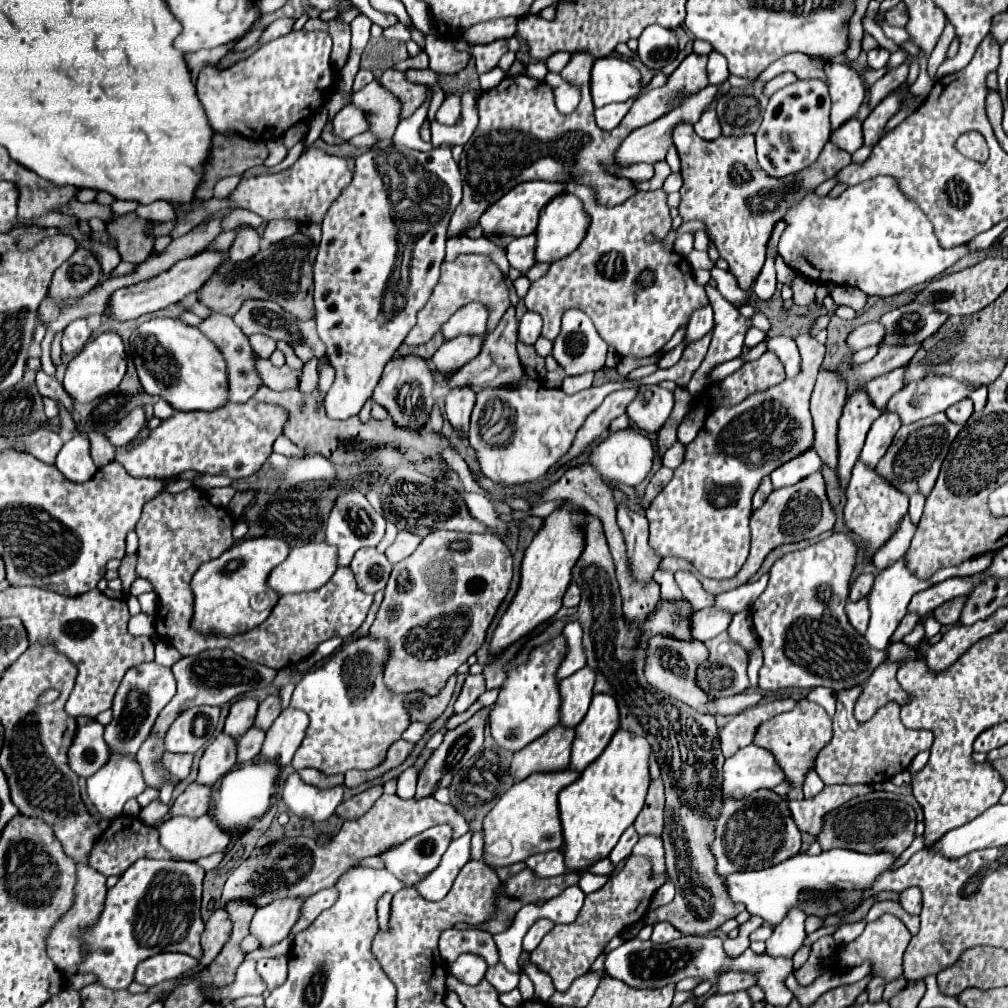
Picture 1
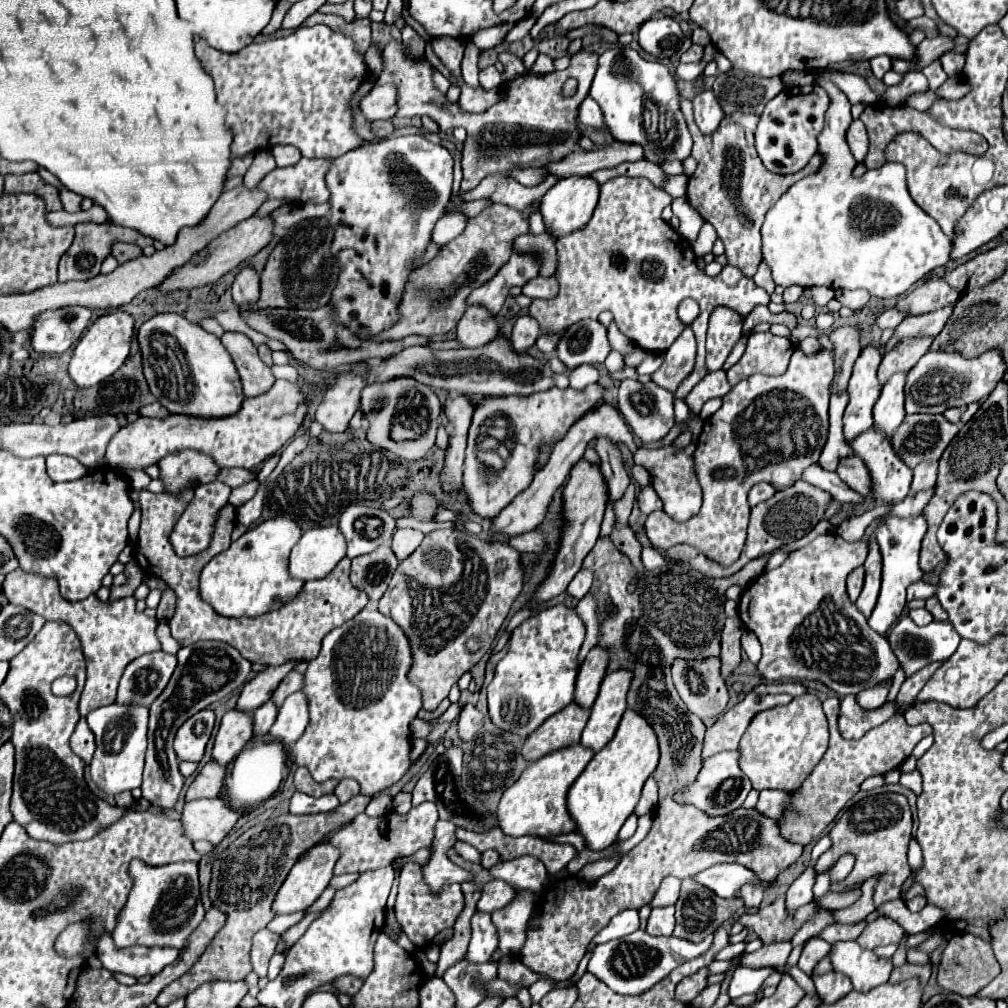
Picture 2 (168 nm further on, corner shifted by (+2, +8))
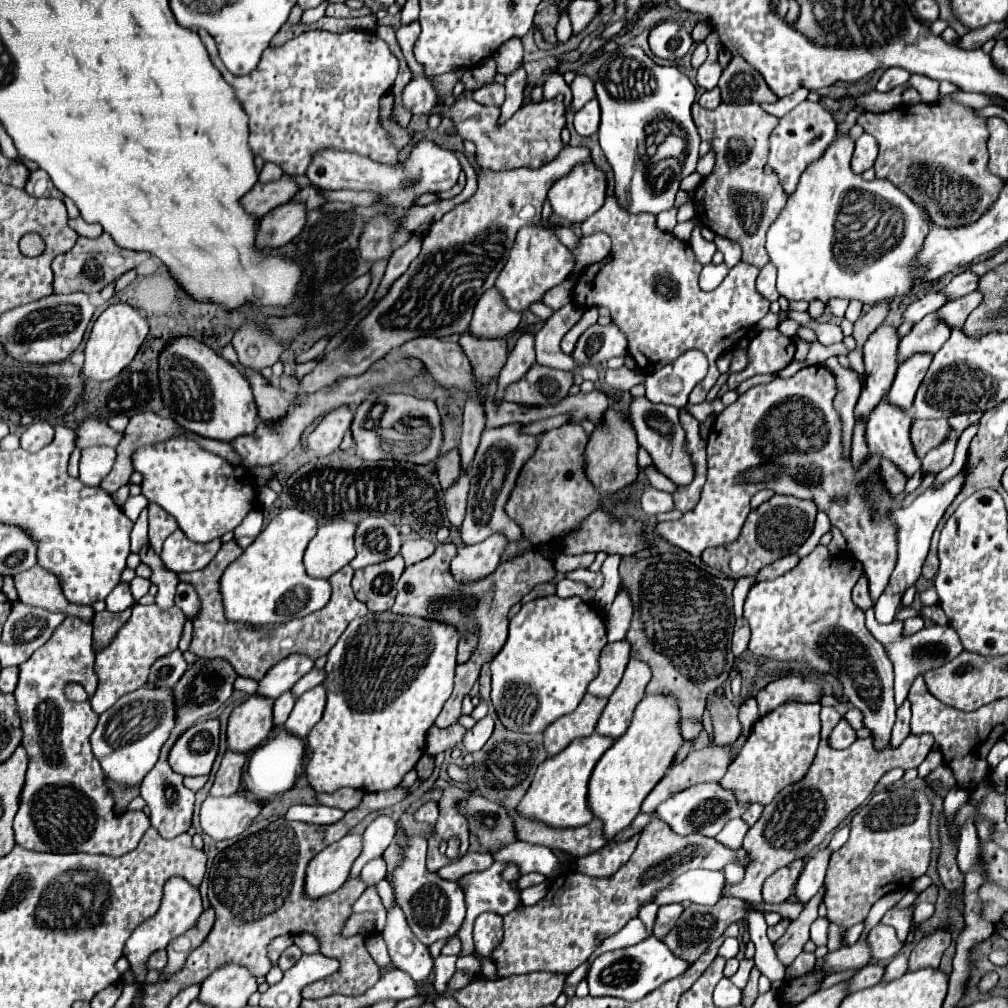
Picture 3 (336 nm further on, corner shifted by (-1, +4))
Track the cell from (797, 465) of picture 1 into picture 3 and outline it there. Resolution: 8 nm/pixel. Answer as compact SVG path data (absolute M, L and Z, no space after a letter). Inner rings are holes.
M961 470L951 482L943 484L941 488L935 488L935 490L927 488L909 508L891 510L891 512L887 514L887 518L897 526L897 556L899 556L899 558L897 558L897 566L895 566L895 570L893 570L893 574L891 574L889 586L887 586L885 592L879 596L877 604L873 606L875 618L877 618L879 624L889 624L889 622L895 618L895 614L897 614L897 610L899 610L899 606L901 606L901 598L903 598L905 590L907 590L909 586L913 586L913 584L919 580L919 576L921 576L921 566L923 566L923 562L925 562L925 558L927 558L927 552L929 552L929 542L931 542L933 530L935 530L937 522L941 520L941 516L945 514L947 506L949 506L949 504L953 502L953 498L959 494L963 476L965 476L965 470Z

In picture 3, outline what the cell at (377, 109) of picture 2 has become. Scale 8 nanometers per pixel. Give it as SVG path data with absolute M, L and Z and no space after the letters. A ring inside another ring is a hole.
M413 78L403 88L403 106L413 114L429 114L439 102L439 96L427 78Z

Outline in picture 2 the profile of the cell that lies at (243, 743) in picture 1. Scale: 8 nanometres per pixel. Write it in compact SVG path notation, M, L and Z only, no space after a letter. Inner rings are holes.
M268 700L258 710L254 710L254 736L268 734L270 726L276 720L276 714L278 714L278 706L272 700Z

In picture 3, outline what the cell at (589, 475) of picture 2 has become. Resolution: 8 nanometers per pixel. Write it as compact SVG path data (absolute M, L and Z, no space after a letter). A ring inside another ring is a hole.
M609 408L609 414L605 414L605 422L609 422L609 428L613 434L609 434L605 428L595 430L589 438L589 444L585 448L585 474L593 488L603 494L615 494L627 484L631 484L637 478L639 466L637 466L637 438L629 422L623 422L621 414Z

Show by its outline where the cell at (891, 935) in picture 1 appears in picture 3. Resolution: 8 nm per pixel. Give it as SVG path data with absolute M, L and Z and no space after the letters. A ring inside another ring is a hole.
M877 924L869 932L867 940L869 940L869 950L871 950L871 960L889 960L903 946L895 936L895 928L885 926L885 924Z

